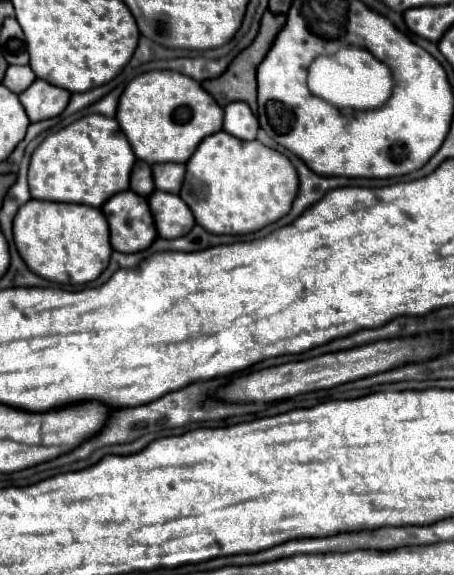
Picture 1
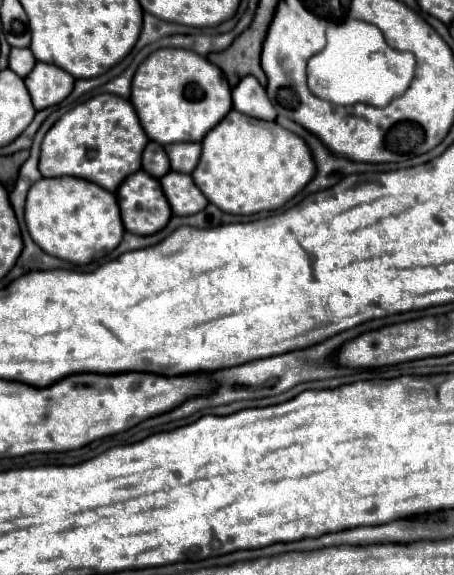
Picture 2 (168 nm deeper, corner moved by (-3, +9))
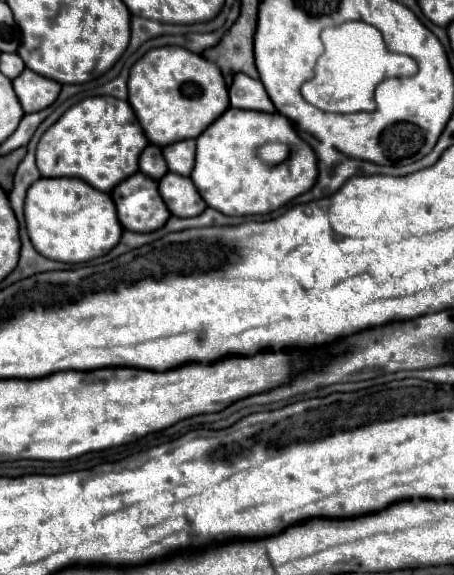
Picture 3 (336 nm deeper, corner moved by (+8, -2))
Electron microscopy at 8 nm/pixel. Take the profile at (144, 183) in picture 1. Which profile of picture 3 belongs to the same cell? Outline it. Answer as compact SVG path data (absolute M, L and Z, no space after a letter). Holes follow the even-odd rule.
M148 145L142 155L140 155L140 173L148 175L150 179L160 179L166 175L168 167L164 163L164 157L162 157L162 149L156 147L156 145Z

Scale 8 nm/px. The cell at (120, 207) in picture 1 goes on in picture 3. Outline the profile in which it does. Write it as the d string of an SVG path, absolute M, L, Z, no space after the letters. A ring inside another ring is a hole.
M132 175L124 179L110 193L118 211L118 221L126 231L152 233L168 221L168 209L160 199L154 179L146 175Z

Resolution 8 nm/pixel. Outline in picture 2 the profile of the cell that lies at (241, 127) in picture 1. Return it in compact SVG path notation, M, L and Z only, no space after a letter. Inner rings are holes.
M253 76L243 78L233 88L233 108L261 120L275 120L277 108L271 104L267 90L253 80Z

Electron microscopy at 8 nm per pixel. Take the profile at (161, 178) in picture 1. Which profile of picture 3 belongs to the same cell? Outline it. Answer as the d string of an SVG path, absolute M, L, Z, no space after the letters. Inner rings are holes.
M196 141L172 143L162 149L162 155L168 163L168 171L184 177L188 177L194 167L194 153L196 153Z

